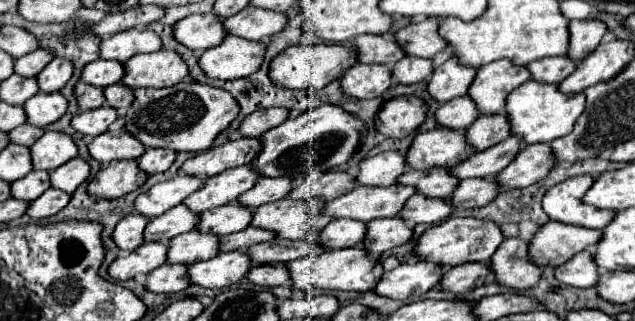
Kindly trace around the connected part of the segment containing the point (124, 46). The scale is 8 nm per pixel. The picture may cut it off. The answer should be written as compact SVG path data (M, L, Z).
M125 30L117 32L111 38L101 40L99 56L101 60L117 60L125 62L141 52L157 52L161 50L161 38L153 30Z

